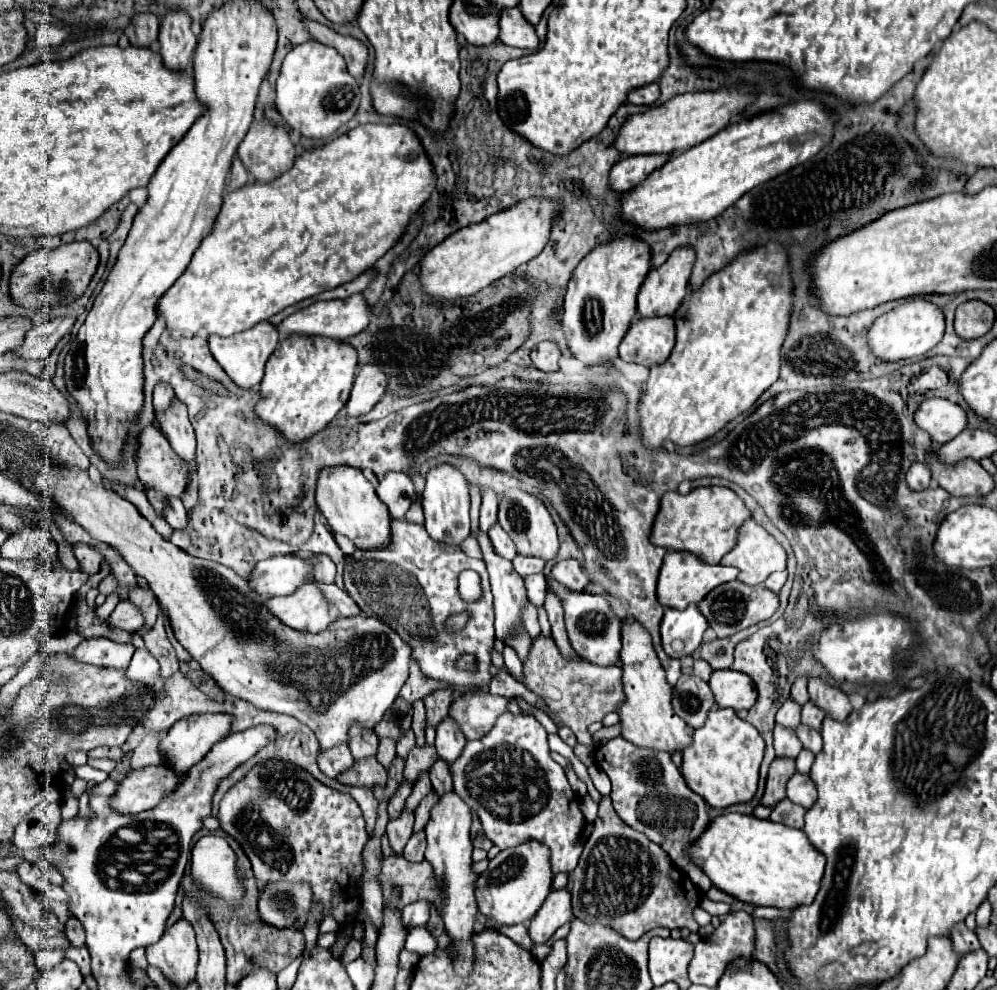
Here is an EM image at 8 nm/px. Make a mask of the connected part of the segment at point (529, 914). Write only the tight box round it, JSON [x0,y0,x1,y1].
[477,839,553,929]

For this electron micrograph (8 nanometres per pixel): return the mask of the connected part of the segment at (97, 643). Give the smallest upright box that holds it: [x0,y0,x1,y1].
[73,637,135,669]

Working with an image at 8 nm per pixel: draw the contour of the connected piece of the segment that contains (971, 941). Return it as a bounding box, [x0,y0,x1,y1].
[951,923,981,955]

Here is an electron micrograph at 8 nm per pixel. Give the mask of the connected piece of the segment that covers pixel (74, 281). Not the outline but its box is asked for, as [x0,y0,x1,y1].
[9,241,99,311]

